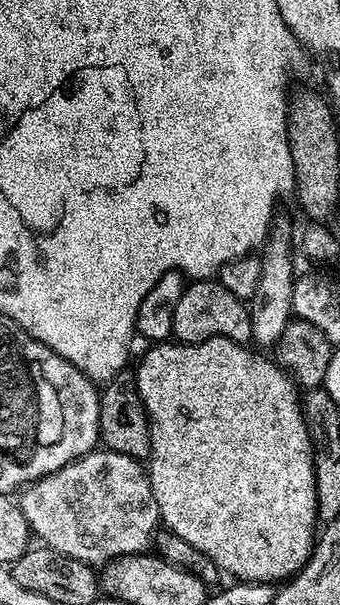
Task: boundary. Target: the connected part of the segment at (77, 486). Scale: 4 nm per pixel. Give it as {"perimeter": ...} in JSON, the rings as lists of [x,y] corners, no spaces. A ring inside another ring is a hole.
{"perimeter":[[[94,450],[86,456],[72,460],[67,466],[26,484],[19,492],[19,503],[29,531],[37,536],[46,548],[54,548],[67,558],[75,558],[84,564],[104,566],[120,556],[140,556],[154,547],[155,537],[161,524],[159,506],[151,490],[146,465],[134,456]]]}

